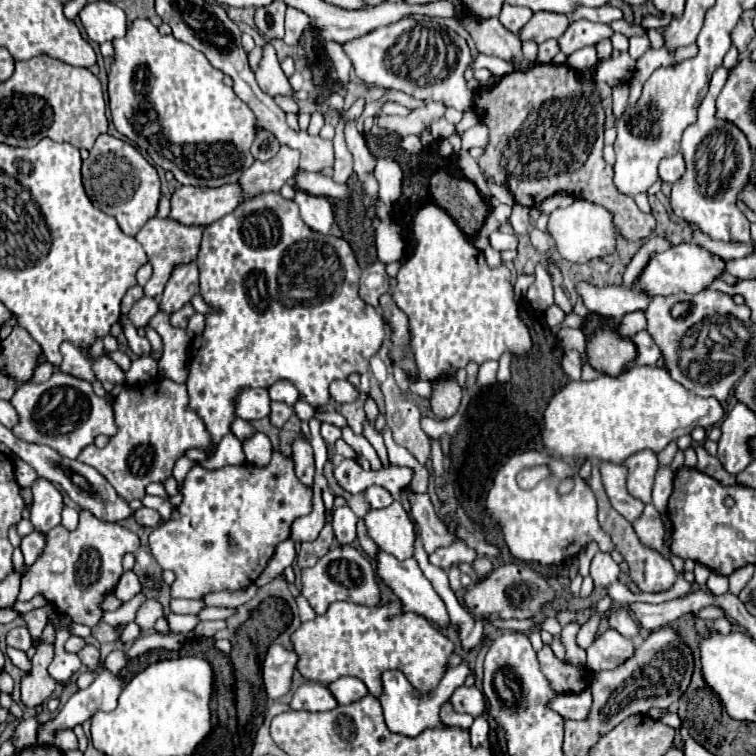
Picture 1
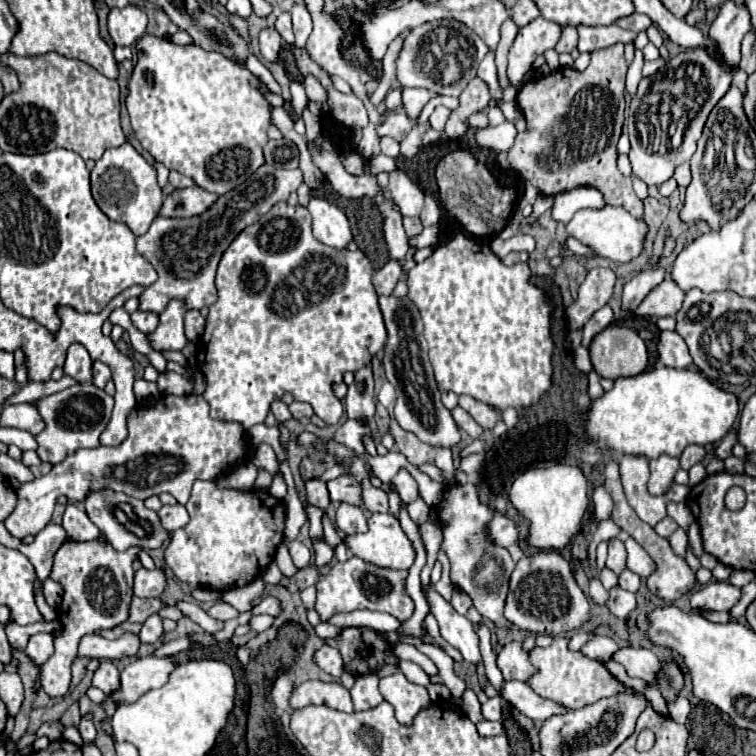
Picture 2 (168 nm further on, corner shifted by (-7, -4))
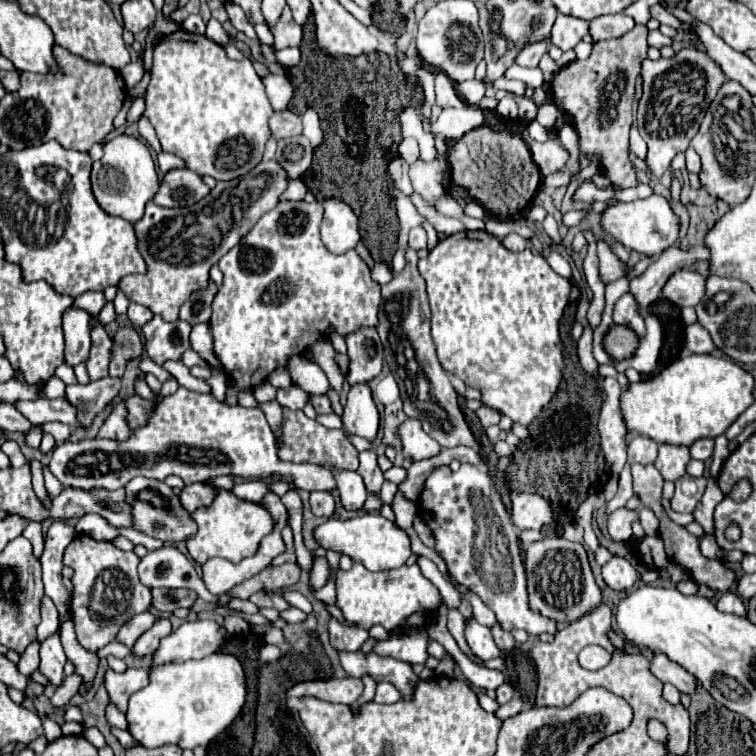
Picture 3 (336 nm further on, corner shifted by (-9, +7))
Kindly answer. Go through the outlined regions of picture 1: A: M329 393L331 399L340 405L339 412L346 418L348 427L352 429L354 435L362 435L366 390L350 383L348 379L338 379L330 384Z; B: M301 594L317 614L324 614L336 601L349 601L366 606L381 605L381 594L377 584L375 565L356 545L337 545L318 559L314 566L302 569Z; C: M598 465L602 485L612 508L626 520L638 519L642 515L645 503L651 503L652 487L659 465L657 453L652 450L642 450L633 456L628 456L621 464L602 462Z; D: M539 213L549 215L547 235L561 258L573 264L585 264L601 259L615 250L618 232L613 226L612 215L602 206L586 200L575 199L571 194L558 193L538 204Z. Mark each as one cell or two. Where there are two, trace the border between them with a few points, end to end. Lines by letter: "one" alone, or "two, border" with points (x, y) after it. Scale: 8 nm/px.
A: two, border (360, 388), (358, 396), (354, 401), (340, 405)
B: one
C: two, border (621, 464), (626, 472), (625, 486), (627, 491), (644, 503)
D: two, border (575, 199), (569, 205), (557, 207), (548, 214)

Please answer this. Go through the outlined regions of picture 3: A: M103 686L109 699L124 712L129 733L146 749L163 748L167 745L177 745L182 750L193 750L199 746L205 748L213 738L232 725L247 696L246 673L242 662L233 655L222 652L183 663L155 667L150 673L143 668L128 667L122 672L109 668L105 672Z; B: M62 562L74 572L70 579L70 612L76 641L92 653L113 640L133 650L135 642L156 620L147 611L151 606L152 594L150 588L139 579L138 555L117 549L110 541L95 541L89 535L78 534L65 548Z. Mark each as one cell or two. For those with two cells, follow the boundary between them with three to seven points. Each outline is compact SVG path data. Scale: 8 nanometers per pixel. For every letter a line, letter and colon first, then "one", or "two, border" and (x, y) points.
A: two, border (150, 673), (147, 683), (127, 700), (125, 712)
B: two, border (146, 611), (138, 612), (131, 616), (115, 633), (114, 640)

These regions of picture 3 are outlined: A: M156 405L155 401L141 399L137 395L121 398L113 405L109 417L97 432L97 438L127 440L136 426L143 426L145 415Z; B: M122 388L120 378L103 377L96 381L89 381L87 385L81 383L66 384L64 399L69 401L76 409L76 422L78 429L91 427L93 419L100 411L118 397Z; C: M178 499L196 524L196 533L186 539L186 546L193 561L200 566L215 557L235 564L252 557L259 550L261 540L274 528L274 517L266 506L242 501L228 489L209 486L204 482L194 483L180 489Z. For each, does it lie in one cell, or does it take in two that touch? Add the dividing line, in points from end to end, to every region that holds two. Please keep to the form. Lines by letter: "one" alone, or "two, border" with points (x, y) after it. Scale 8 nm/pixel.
A: two, border (127, 398), (125, 402), (126, 421), (132, 429)
B: one
C: two, border (212, 486), (211, 491), (213, 495), (210, 502), (195, 508), (189, 513)

